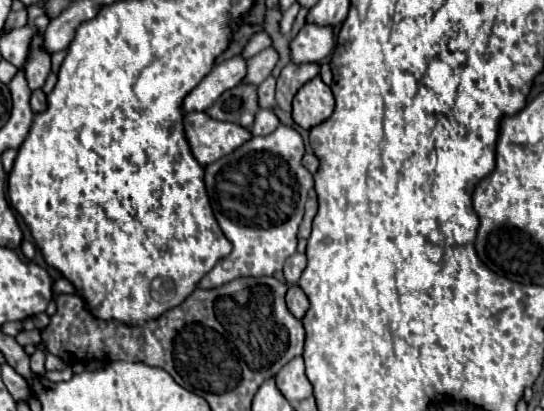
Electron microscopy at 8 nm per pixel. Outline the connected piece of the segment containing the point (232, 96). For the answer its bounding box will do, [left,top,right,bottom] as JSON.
[205,85,259,129]

